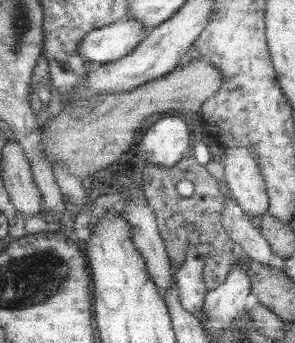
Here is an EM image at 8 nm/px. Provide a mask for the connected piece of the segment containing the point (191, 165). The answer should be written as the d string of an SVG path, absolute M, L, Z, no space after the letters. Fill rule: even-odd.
M187 155L169 168L157 166L152 162L147 163L144 168L143 188L169 261L181 267L187 257L187 249L195 247L199 257L203 259L202 275L206 288L210 291L223 284L229 271L244 257L244 253L223 228L225 196L219 190L217 179L205 169L205 165L199 164L191 155ZM183 180L189 180L195 186L193 196L181 197L178 194L176 185Z

